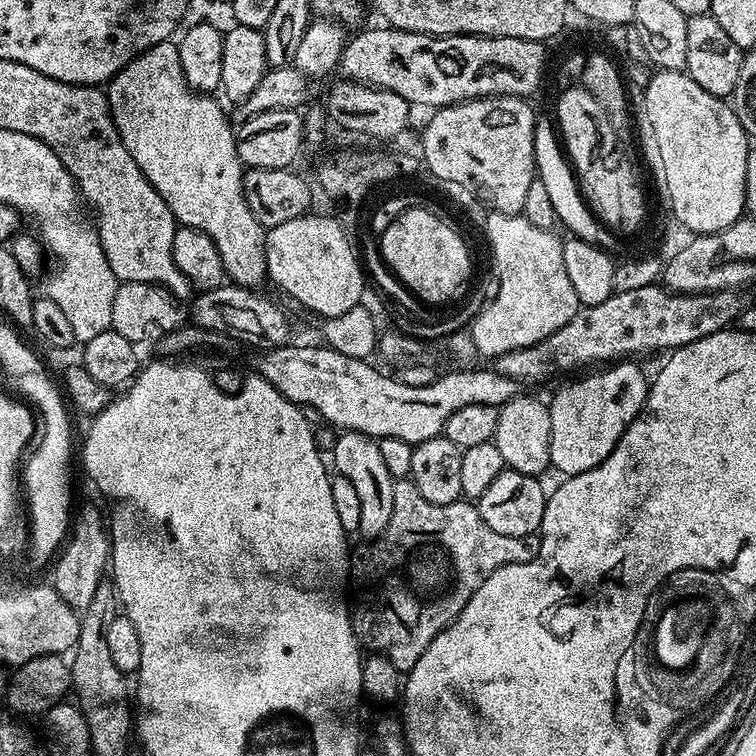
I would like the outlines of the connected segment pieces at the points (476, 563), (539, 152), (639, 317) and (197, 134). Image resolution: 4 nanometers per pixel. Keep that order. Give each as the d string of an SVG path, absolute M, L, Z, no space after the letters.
M411 478L397 480L394 483L394 514L390 514L390 526L381 536L364 542L357 552L355 549L350 560L350 584L351 587L356 587L356 604L354 600L350 608L350 615L356 639L369 653L380 653L394 664L399 673L407 674L414 666L414 662L418 662L418 658L422 658L422 650L426 650L426 646L430 646L430 642L434 642L436 635L446 626L450 626L450 622L454 622L454 618L458 618L458 614L462 614L462 606L466 606L466 602L470 602L470 598L474 598L474 590L478 590L478 586L482 586L482 582L486 582L486 578L490 578L490 574L494 574L494 570L507 564L530 562L536 557L536 550L537 545L531 539L510 538L510 534L498 534L498 530L490 530L490 526L486 526L480 509L475 503L461 498L446 506L438 506L434 502L426 502L426 498L422 498L422 494L418 494L418 486L414 486Z
M539 115L535 124L535 164L537 179L543 182L544 187L549 193L551 203L554 206L557 221L568 228L571 235L576 236L579 240L590 242L607 252L614 252L619 240L617 235L611 229L607 229L600 220L593 215L583 197L583 192L579 188L579 181L576 179L575 172L571 169L571 163L565 156L561 146L557 129L553 119Z
M659 283L638 286L638 290L613 291L612 296L606 298L606 302L598 302L598 306L589 308L581 307L580 311L574 314L574 318L570 318L570 322L566 322L562 330L554 330L550 338L542 338L542 342L534 346L522 350L510 350L506 354L495 357L494 367L497 372L506 374L510 378L527 382L527 380L548 380L559 372L572 372L575 368L594 363L595 360L612 362L617 358L628 358L631 357L628 356L631 352L652 352L658 348L675 350L690 342L698 342L698 338L706 338L715 332L725 331L742 309L742 302L736 296L739 295L732 290L698 294L669 292Z
M172 40L158 42L133 58L117 76L108 81L106 95L108 112L130 158L138 162L144 177L151 182L154 190L158 190L158 194L162 194L162 202L170 206L177 225L202 230L212 239L224 263L224 275L231 283L239 284L241 288L259 289L268 274L264 245L266 230L258 218L254 218L244 197L246 169L236 149L234 124L220 109L221 101L216 101L215 95L195 92L189 86Z

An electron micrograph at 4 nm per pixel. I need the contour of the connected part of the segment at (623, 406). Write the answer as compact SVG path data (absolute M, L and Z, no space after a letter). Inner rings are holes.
M616 362L605 372L596 372L593 376L584 376L565 388L556 392L556 397L550 400L550 458L551 467L564 472L565 477L577 476L594 466L598 466L614 450L614 446L622 438L624 431L636 421L644 404L648 401L650 387L649 377L632 362Z

